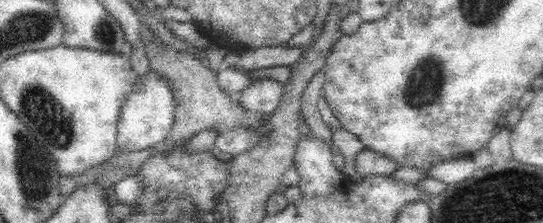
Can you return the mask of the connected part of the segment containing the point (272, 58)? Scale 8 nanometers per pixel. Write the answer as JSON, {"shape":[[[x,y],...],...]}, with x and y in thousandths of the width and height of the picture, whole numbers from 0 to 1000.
{"shape":[[[486,206],[462,220],[444,247],[418,238],[409,274],[414,291],[442,291],[455,314],[488,300],[534,296],[554,251],[554,211]]]}

